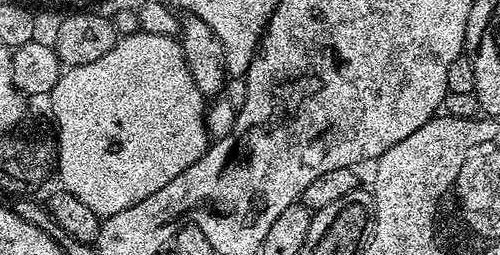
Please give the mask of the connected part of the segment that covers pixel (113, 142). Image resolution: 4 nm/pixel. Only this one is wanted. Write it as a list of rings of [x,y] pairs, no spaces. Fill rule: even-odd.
[[[138,31],[129,37],[116,39],[113,50],[109,50],[109,54],[97,58],[97,62],[85,62],[85,66],[60,71],[57,86],[53,86],[53,90],[49,93],[50,100],[51,116],[55,119],[56,130],[59,131],[57,176],[59,172],[60,178],[63,179],[62,187],[73,193],[100,218],[106,218],[117,214],[120,210],[128,209],[129,206],[135,205],[142,198],[147,198],[149,194],[161,190],[161,186],[165,186],[165,182],[173,182],[173,178],[177,178],[177,174],[181,174],[186,168],[193,166],[193,162],[200,160],[209,147],[209,133],[205,119],[205,97],[197,90],[197,86],[187,69],[183,48],[179,45],[178,39],[175,38]]]

